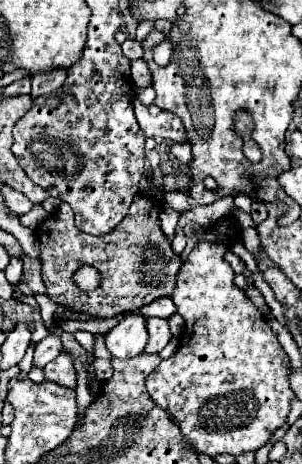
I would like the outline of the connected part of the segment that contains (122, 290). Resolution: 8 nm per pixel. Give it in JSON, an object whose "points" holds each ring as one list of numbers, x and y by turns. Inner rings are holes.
{"points":[[139,194,139,196,135,196,125,220,119,222,115,230,111,230,109,234,103,234,103,236,91,236,91,234,81,232,75,226,71,206,67,202,61,202,57,212,51,214,47,220,43,220,35,230,39,236,39,244,41,244,43,284,47,288,47,294,57,304,71,306,75,310,81,310,81,312,87,312,87,314,93,314,99,318,113,318,123,312,135,312,135,310,151,304,157,298,171,296,175,282,177,282,177,272,183,266,183,260,179,254,175,254,175,250,171,248,171,240,165,236,165,232,161,228,161,218,159,218,161,208,163,208,161,200,153,200,153,196],[83,264,89,264,103,274,103,284,93,292,81,292,71,284,71,266,83,266]]}

